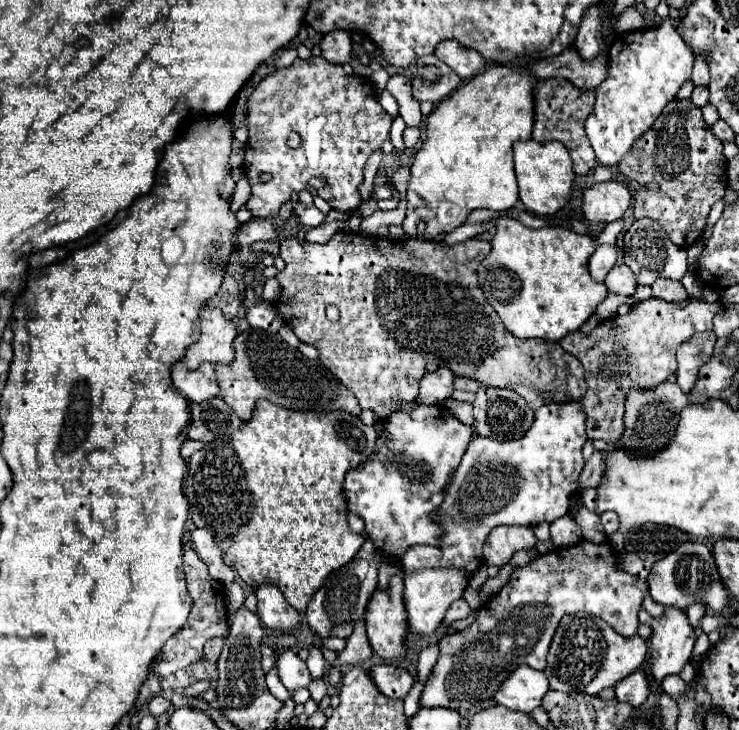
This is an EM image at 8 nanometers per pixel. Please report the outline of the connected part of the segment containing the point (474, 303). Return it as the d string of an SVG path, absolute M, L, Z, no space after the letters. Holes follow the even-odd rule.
M338 231L326 243L300 243L292 237L280 243L280 257L286 265L276 275L280 297L274 301L274 307L302 343L314 345L320 351L324 367L358 397L360 407L372 409L378 419L386 419L398 411L398 401L412 403L418 397L419 382L428 363L448 367L454 375L476 379L482 385L520 391L534 411L544 403L580 401L586 393L580 361L566 353L560 343L556 343L556 357L552 357L554 343L514 337L490 307L476 283L476 269L488 251L490 243L480 239L446 247L436 241L396 241L354 231ZM328 305L340 309L340 321L332 323L326 317Z

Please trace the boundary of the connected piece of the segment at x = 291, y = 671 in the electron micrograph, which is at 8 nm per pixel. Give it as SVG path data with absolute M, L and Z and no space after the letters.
M282 649L278 657L278 673L280 681L288 691L296 691L298 687L308 687L312 683L310 671L306 663L292 651L292 649Z

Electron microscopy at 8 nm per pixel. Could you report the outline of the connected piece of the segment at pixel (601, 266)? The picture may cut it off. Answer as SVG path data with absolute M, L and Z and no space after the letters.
M598 245L596 251L592 253L590 261L588 261L588 271L590 271L590 277L598 283L604 281L606 273L616 265L616 259L618 259L618 251L616 251L616 245Z

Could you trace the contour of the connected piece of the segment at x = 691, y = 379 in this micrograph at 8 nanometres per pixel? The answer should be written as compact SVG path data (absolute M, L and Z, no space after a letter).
M704 331L694 333L684 345L680 345L676 381L684 393L690 393L690 389L696 385L698 371L712 357L714 343L716 343L714 331Z

